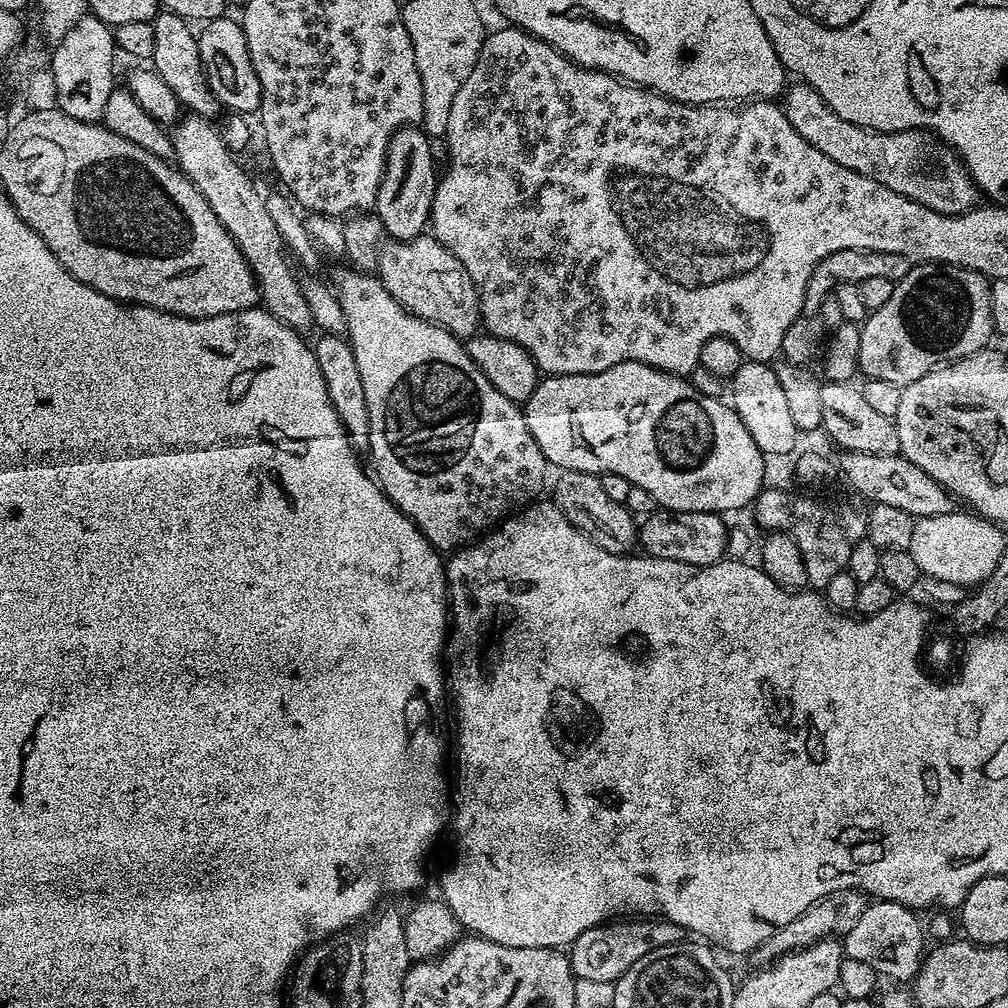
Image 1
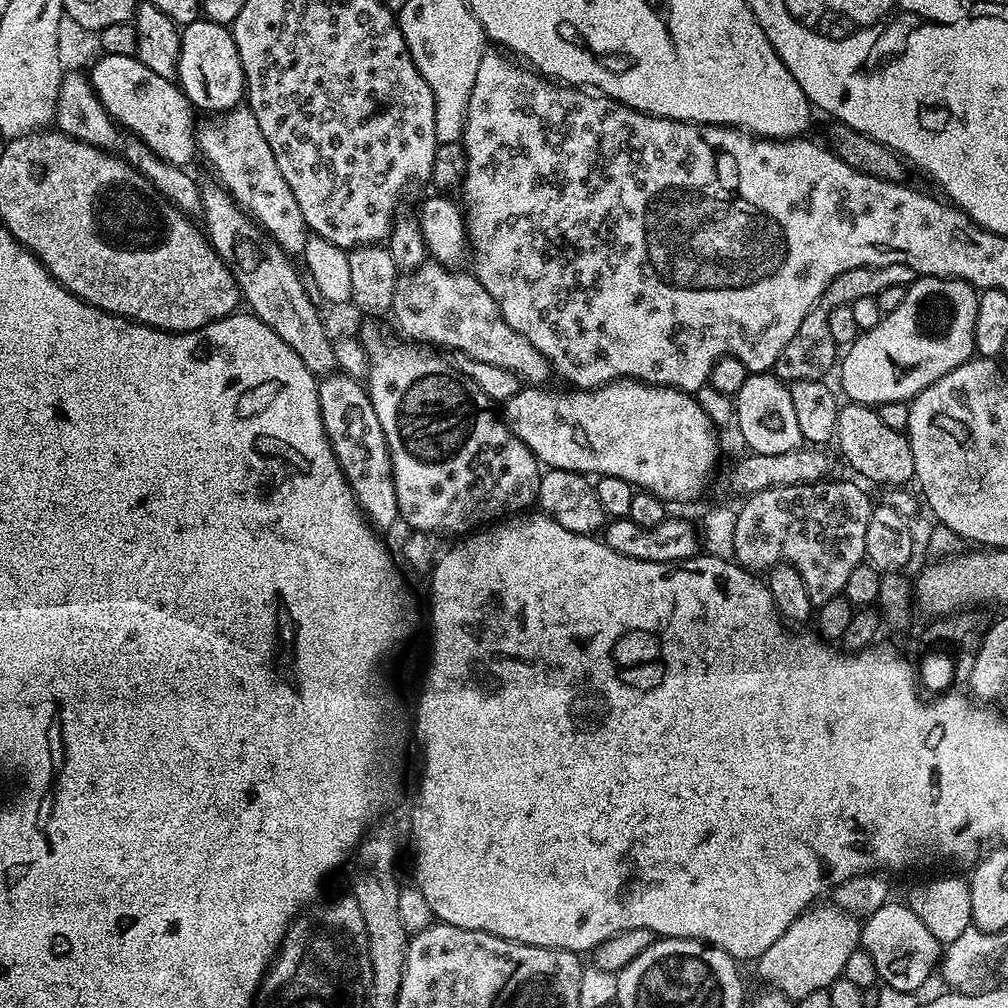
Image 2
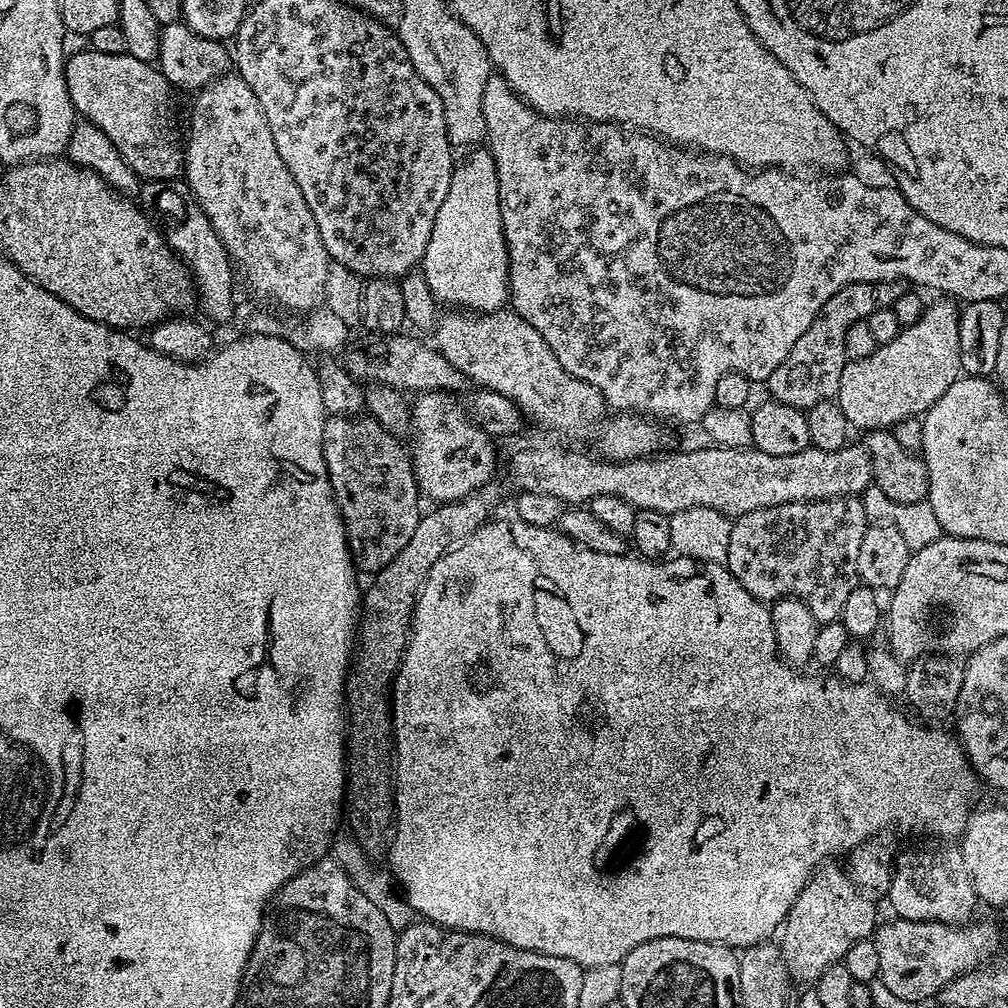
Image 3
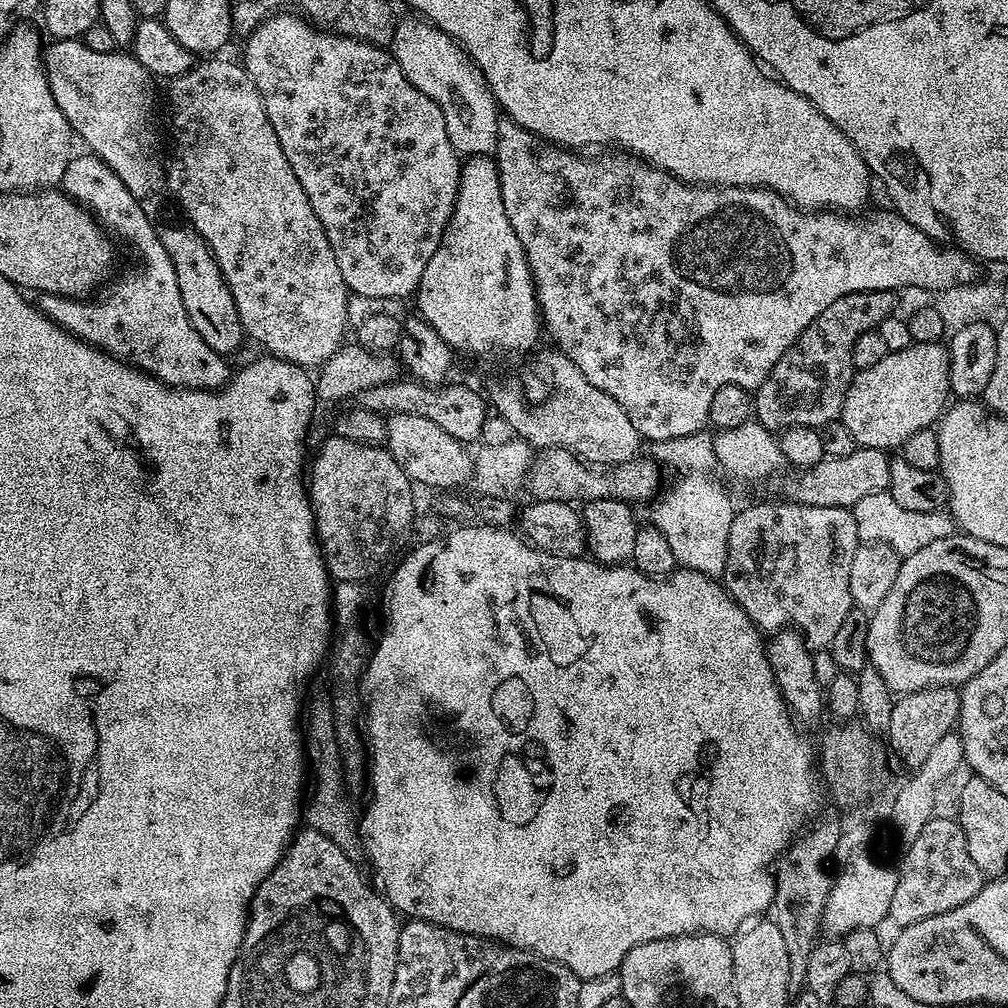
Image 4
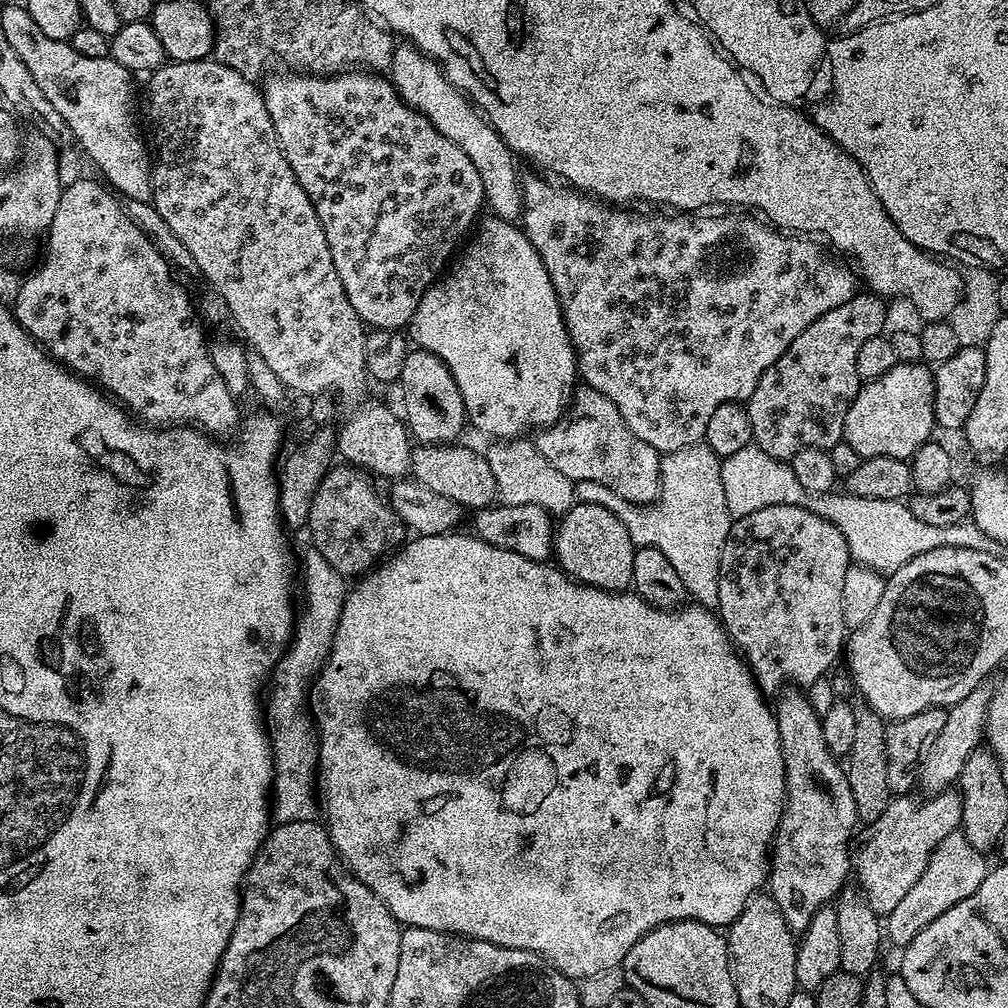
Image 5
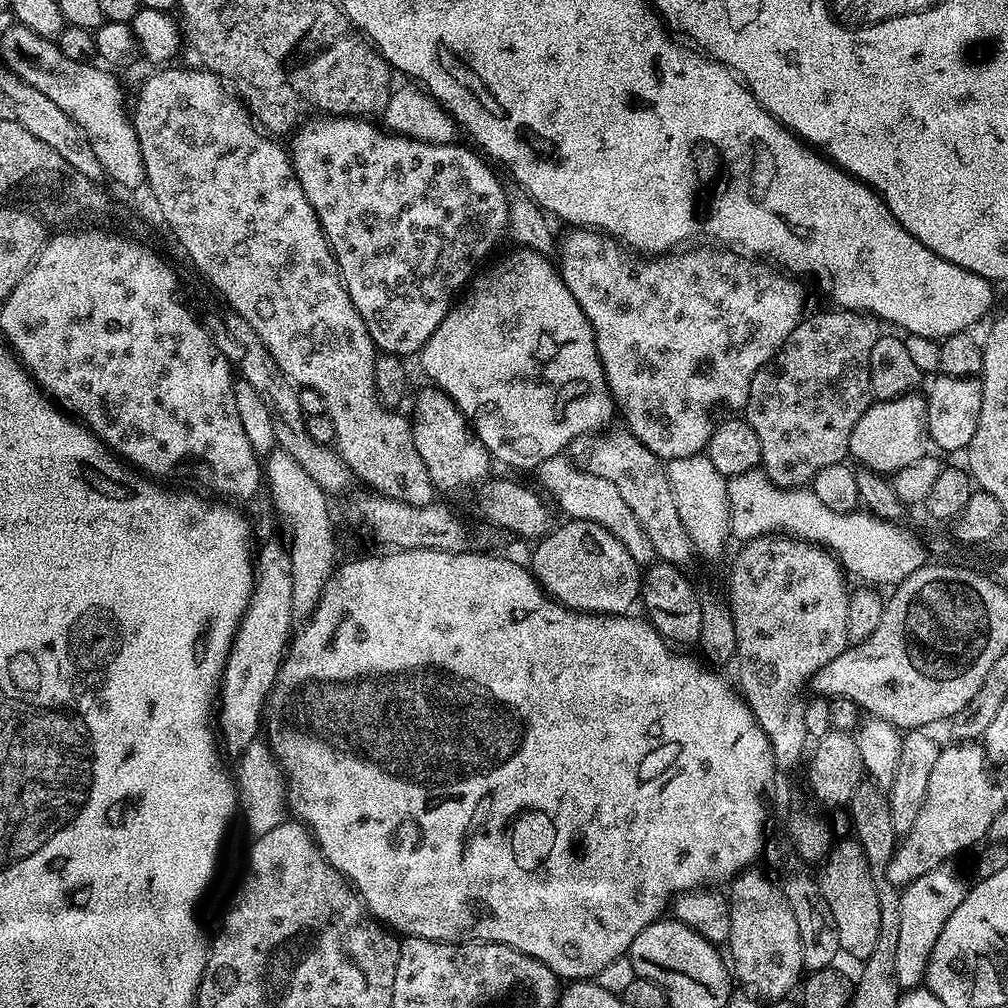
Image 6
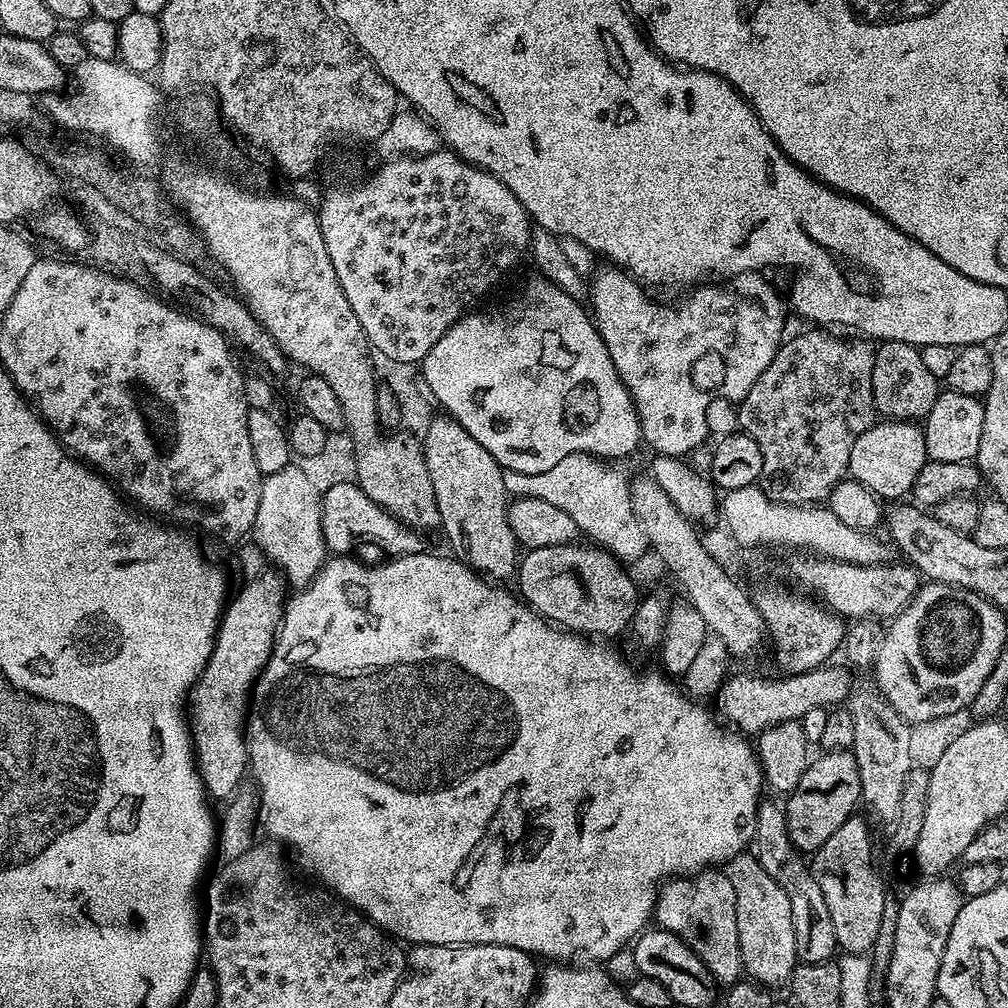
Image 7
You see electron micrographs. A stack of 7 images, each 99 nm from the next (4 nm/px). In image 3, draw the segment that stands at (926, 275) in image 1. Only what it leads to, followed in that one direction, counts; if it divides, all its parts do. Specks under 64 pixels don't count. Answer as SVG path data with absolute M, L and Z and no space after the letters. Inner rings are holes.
M936 298L916 321L901 327L894 342L879 345L874 354L849 360L842 370L842 382L836 395L849 425L853 429L890 430L911 416L923 417L962 375L959 325L957 305L951 299Z

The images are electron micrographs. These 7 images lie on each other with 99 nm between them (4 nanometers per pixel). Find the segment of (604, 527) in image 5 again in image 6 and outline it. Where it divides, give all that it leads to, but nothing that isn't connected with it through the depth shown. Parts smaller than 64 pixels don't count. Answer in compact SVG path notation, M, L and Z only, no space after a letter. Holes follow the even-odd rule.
M571 518L563 522L565 524L561 528L552 528L532 552L530 571L540 587L553 600L558 600L567 608L574 608L578 612L598 612L602 616L619 616L627 613L631 609L628 607L641 599L641 565L634 558L630 558L630 550L626 550L626 546L622 546L622 542L618 542L618 538L610 534L610 530L598 526L598 522Z

